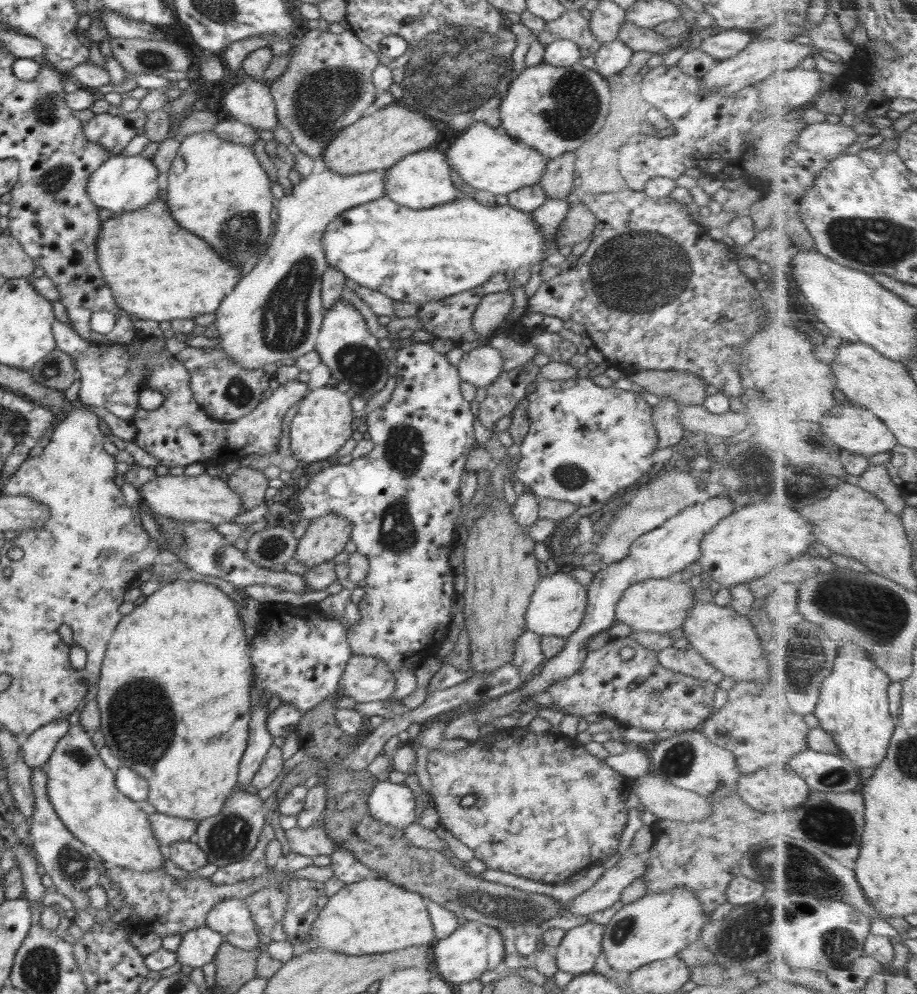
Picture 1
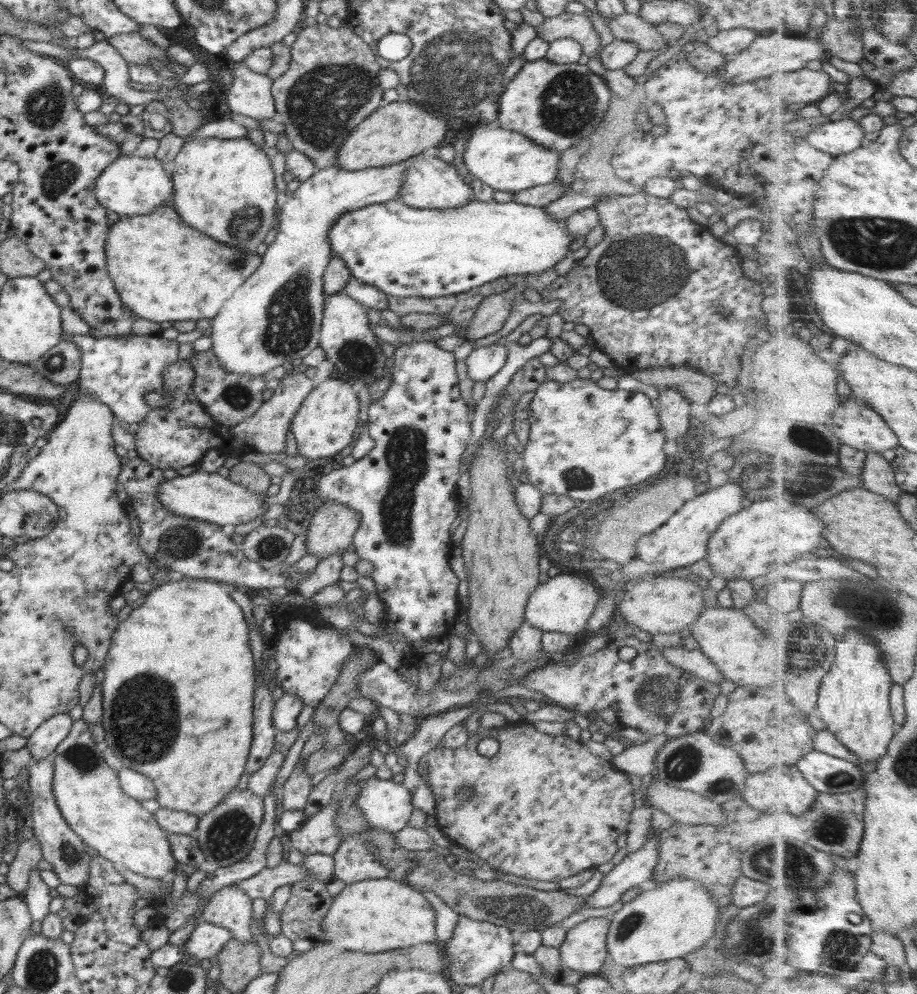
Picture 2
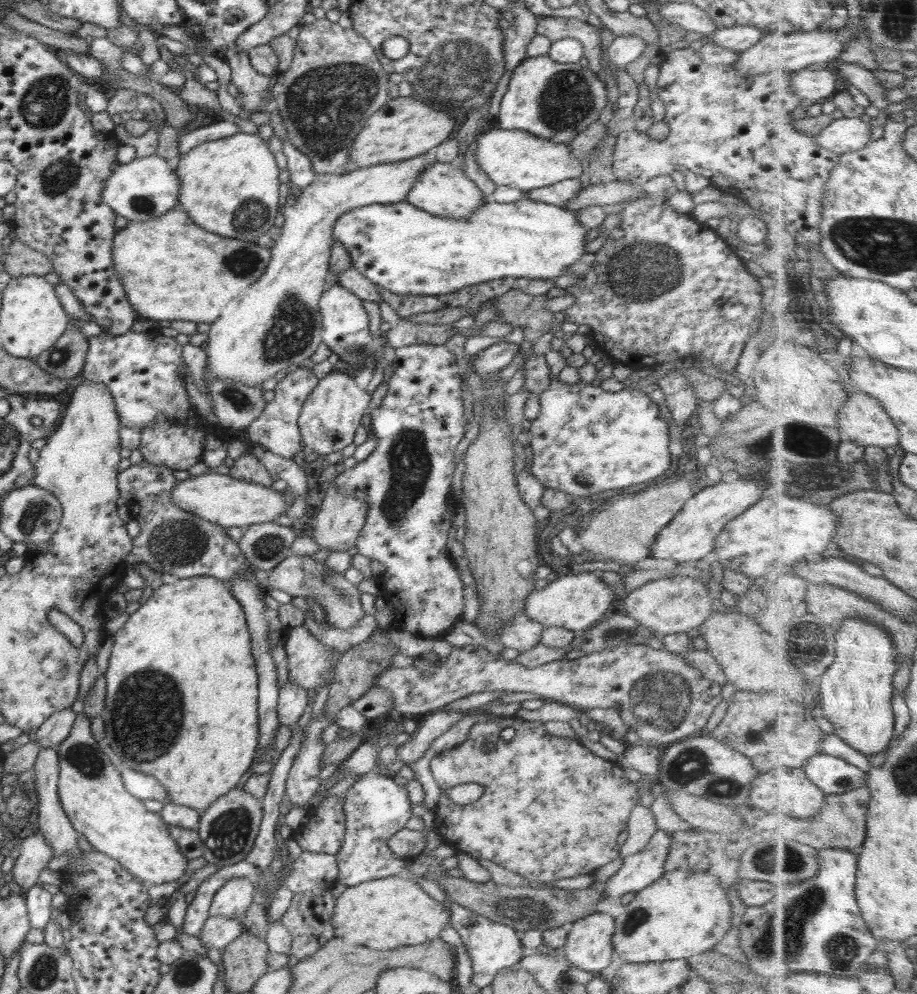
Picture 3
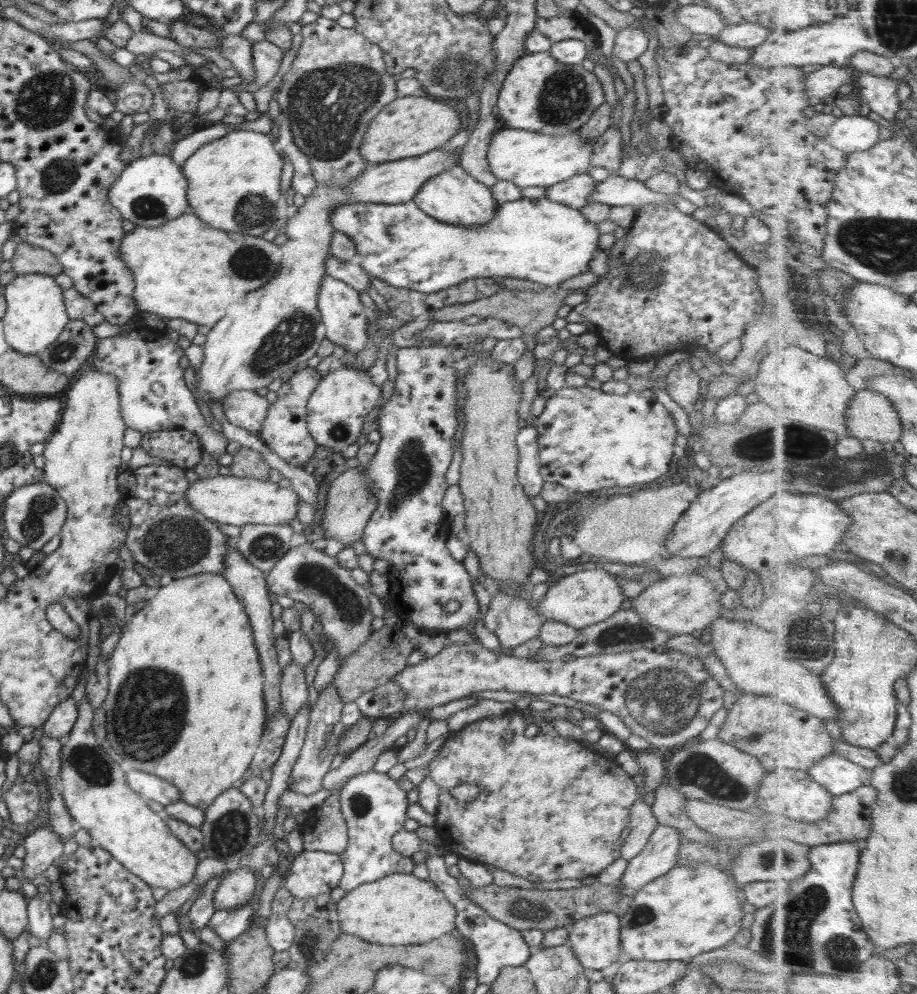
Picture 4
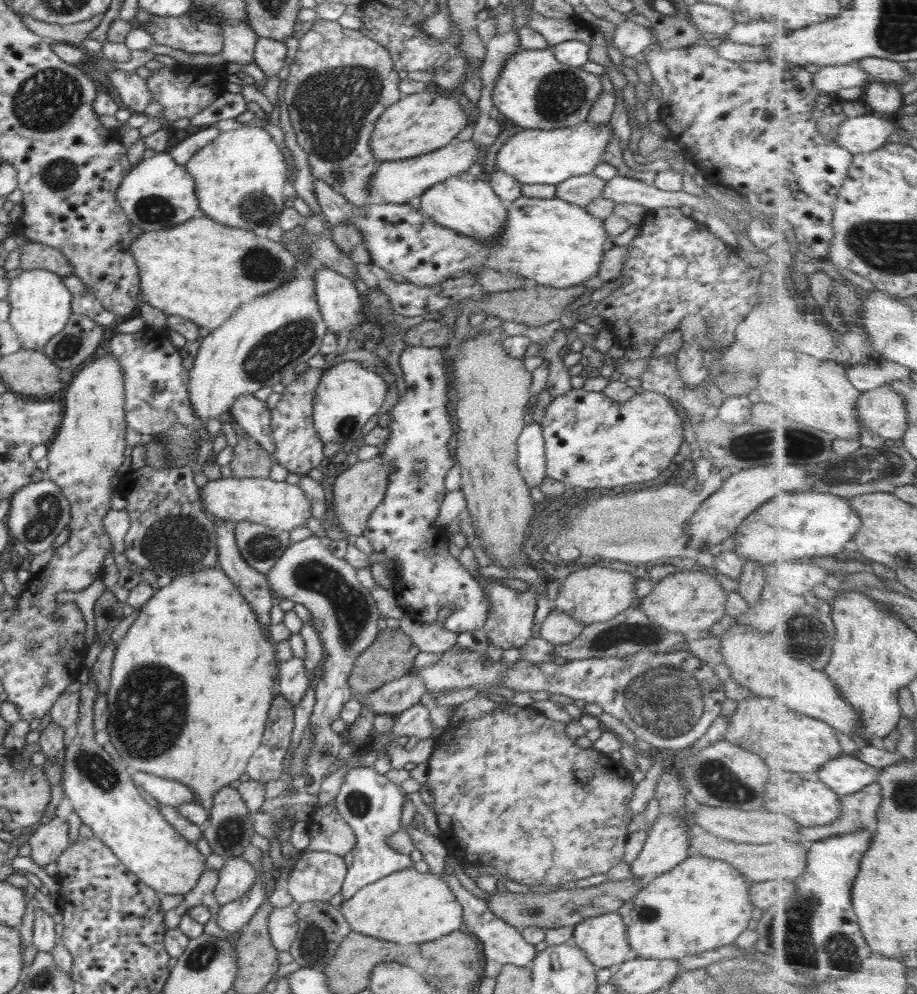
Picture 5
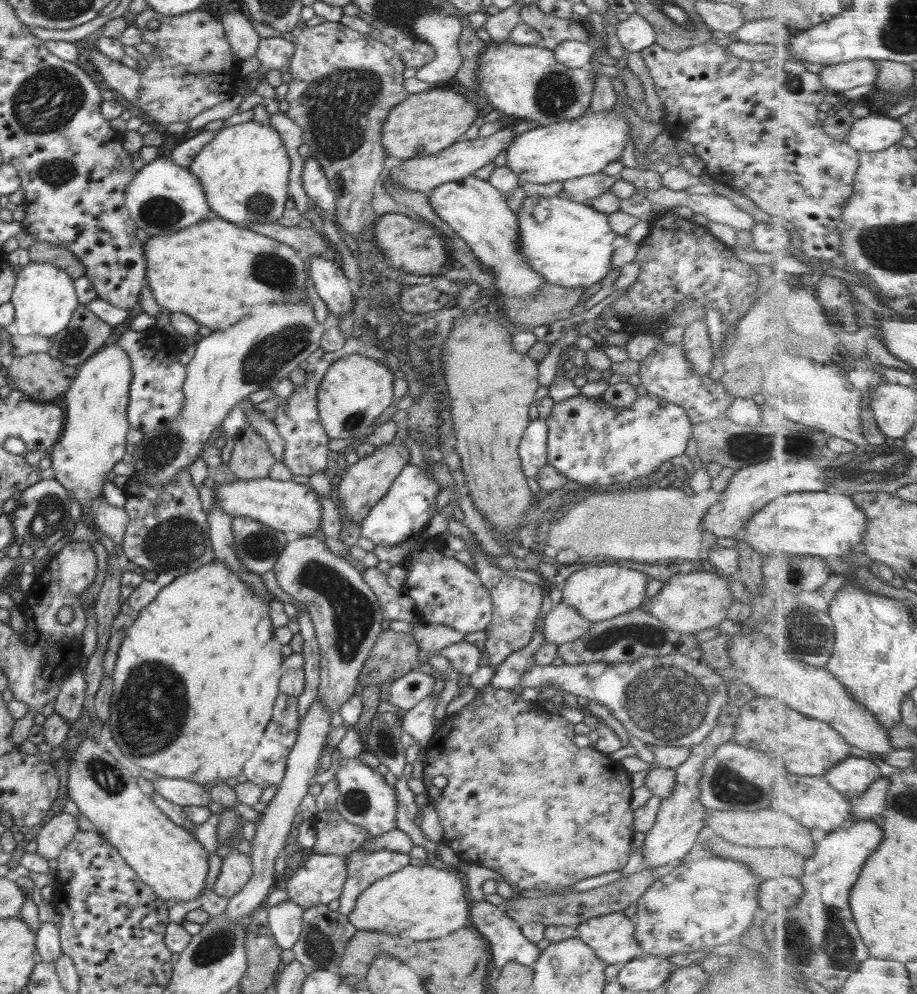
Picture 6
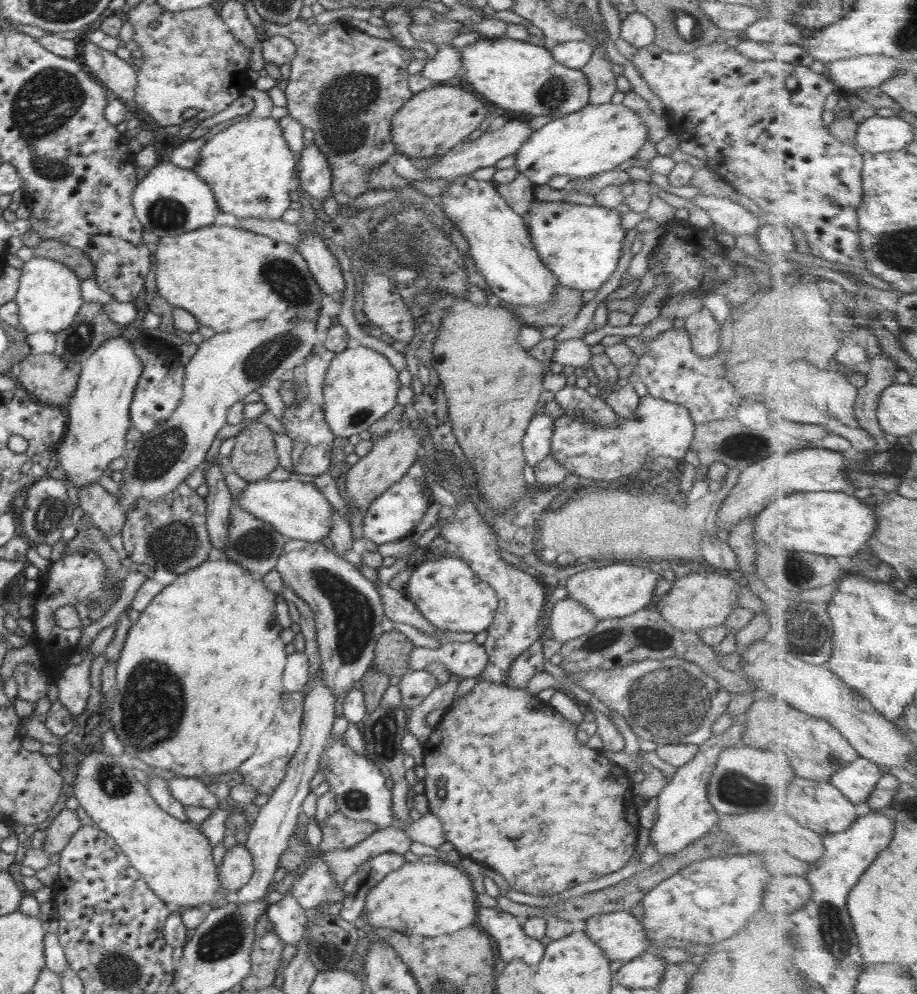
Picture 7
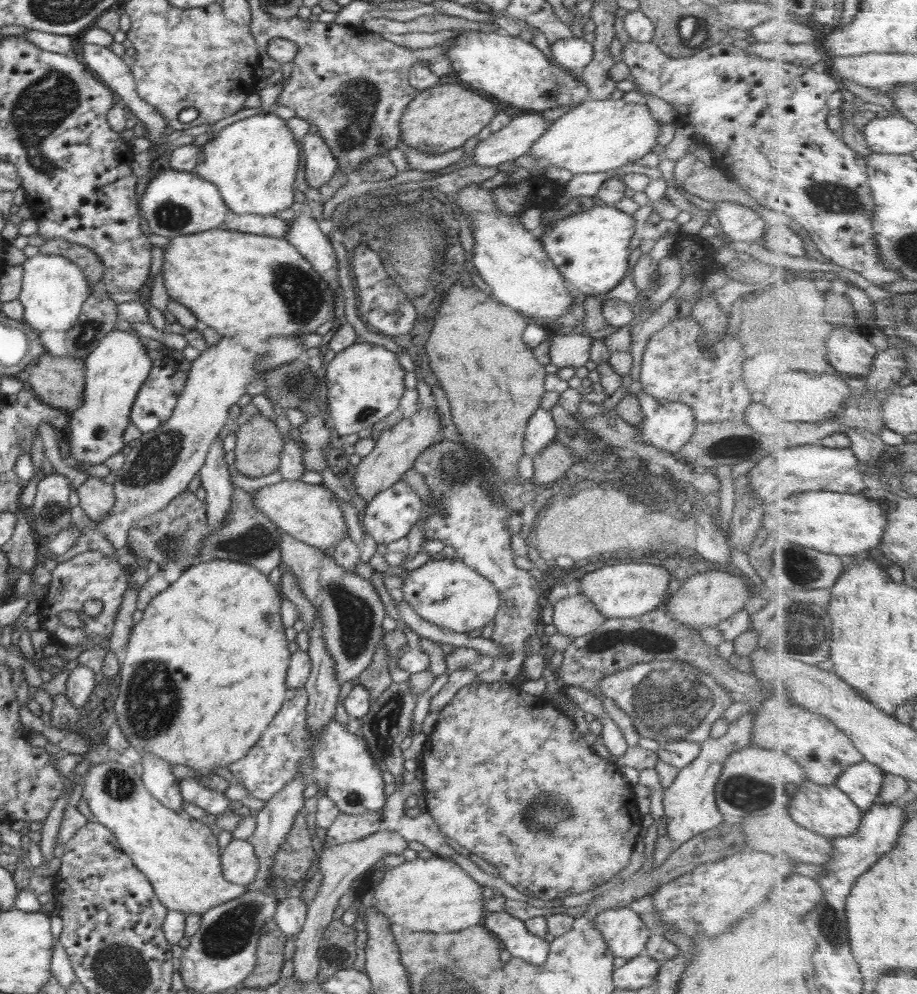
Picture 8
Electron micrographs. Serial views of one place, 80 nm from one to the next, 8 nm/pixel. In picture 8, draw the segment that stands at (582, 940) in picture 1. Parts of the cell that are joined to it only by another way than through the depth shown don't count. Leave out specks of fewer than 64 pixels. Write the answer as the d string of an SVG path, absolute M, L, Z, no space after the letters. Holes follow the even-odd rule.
M629 906L597 912L593 914L593 922L613 955L628 960L645 952L646 942L653 933Z

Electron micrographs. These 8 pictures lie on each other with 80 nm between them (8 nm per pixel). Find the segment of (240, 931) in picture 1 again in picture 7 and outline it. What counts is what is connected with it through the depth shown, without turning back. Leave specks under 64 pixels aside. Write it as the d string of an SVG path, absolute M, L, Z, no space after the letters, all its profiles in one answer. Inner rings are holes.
M238 843L225 852L217 875L221 886L235 895L251 879L253 870L250 851Z

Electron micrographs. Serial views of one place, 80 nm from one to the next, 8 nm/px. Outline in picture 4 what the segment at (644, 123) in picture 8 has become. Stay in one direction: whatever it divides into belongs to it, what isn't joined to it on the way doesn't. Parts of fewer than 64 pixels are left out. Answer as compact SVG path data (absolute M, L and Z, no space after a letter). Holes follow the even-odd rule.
M505 127L496 131L490 139L486 158L490 171L497 180L510 181L515 186L550 187L575 175L588 173L593 144L597 141L581 138L579 130L566 136L548 136L541 132Z

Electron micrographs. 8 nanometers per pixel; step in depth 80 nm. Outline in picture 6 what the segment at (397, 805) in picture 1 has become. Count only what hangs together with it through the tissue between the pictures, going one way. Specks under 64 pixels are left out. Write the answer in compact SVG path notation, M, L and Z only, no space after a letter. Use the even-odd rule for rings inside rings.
M356 757L342 758L335 777L339 794L337 811L348 822L365 828L365 832L369 834L367 840L397 828L396 794L376 768L367 766ZM386 849L351 852L347 855L347 879L340 898L337 898L339 911L348 916L363 890L410 864L410 858L410 855Z

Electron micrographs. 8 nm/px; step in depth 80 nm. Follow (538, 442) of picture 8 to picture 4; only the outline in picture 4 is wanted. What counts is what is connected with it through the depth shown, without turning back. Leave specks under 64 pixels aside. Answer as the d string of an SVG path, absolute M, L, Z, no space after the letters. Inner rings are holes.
M532 424L518 431L516 446L519 451L517 477L526 496L531 500L540 494L543 487L540 476L540 459L538 459L538 431Z

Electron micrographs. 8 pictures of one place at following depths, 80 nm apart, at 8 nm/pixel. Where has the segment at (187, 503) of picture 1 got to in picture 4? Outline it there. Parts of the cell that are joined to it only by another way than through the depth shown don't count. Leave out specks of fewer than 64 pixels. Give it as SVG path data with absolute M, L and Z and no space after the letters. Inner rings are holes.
M216 475L201 478L188 487L185 499L194 510L217 524L275 524L289 525L296 518L298 502L301 498L290 488L263 479L240 478L229 475Z

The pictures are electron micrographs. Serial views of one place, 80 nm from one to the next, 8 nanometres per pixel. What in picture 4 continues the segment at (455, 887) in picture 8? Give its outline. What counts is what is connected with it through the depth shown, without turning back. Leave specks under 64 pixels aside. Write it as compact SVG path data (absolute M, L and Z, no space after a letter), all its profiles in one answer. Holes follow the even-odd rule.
M412 873L390 874L348 891L337 902L340 931L374 944L400 946L420 945L456 929L456 909L444 893L430 880L418 879Z

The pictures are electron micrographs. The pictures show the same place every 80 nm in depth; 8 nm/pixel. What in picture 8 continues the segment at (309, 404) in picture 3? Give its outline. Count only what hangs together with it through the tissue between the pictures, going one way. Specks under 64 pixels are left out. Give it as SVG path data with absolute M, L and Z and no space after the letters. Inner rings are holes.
M356 342L348 348L337 352L335 357L325 365L323 376L327 386L328 413L332 427L342 437L349 434L358 434L359 430L370 428L376 422L386 418L390 412L399 408L399 400L407 389L404 386L406 371L398 363L396 352L385 347L367 342Z

